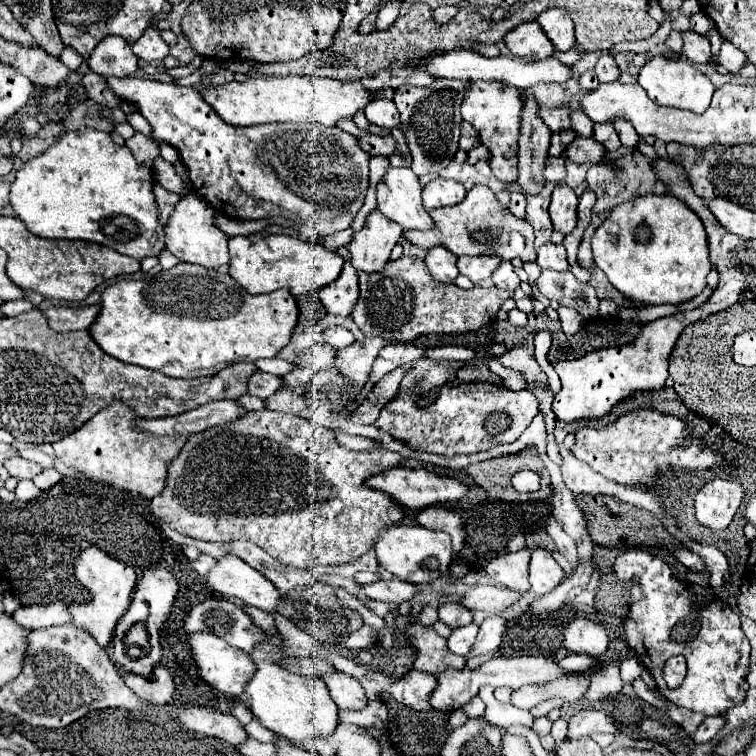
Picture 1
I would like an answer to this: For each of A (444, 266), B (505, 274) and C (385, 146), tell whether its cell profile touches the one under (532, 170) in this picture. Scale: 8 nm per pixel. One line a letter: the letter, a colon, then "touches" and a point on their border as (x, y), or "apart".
A: apart
B: apart
C: apart

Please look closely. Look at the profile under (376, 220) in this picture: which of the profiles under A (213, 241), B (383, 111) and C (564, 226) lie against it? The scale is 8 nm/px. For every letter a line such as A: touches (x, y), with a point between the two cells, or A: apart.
A: apart
B: apart
C: apart

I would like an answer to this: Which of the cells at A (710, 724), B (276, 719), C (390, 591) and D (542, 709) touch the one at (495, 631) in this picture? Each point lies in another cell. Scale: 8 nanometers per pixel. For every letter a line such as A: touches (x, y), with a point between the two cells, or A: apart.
A: apart
B: apart
C: apart
D: apart

